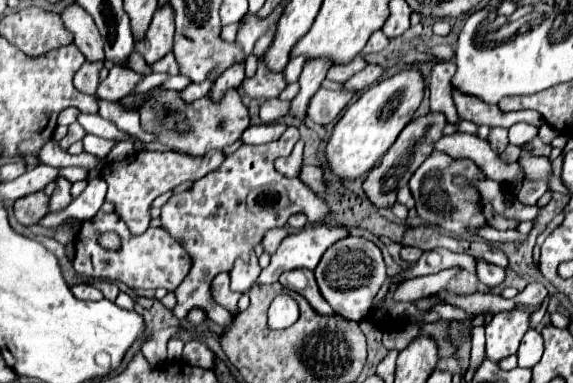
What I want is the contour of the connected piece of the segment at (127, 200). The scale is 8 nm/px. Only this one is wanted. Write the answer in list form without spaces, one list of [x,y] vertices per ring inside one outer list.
[[[142,151],[142,153],[134,153],[122,161],[116,163],[108,163],[102,169],[102,179],[108,183],[108,195],[106,201],[114,203],[116,213],[124,219],[124,223],[128,225],[128,229],[134,235],[140,235],[148,229],[150,225],[150,207],[152,201],[166,193],[168,189],[174,189],[176,185],[184,183],[184,181],[198,181],[200,177],[204,177],[206,173],[214,171],[216,165],[220,165],[224,161],[224,153],[222,151],[208,151],[206,155],[200,157],[192,157],[192,155],[182,155],[182,153],[158,153],[158,151]]]

